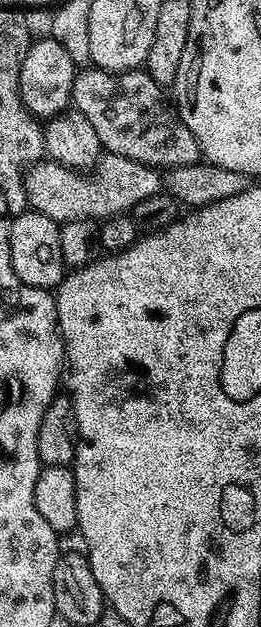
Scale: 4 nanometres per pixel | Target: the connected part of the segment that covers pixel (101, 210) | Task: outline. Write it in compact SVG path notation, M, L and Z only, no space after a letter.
M106 152L86 175L49 158L31 164L24 175L27 205L33 211L59 222L91 218L101 222L107 216L128 214L134 209L136 202L157 196L164 188L164 176L159 169L111 152Z

